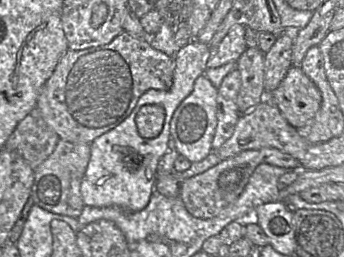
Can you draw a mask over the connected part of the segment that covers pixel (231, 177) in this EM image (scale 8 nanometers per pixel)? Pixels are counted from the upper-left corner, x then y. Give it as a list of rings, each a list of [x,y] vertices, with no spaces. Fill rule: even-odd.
[[[262,148],[243,151],[233,157],[222,159],[217,165],[180,184],[180,195],[186,210],[199,219],[211,219],[232,205],[243,192],[253,171],[262,163],[277,167],[301,170],[300,162],[291,155],[276,148]]]

